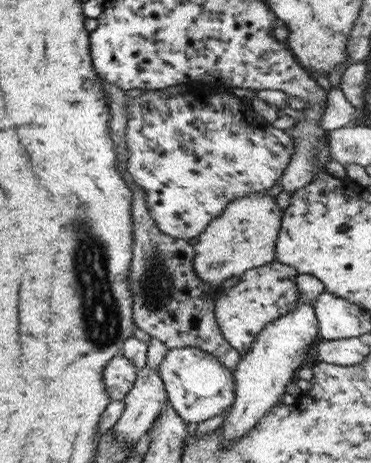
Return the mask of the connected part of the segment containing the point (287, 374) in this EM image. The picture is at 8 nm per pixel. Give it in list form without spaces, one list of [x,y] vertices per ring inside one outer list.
[[[297,274],[294,282],[299,290],[297,309],[285,313],[257,333],[249,351],[240,357],[232,371],[234,400],[219,428],[221,445],[225,447],[231,445],[237,437],[243,437],[273,405],[280,403],[282,395],[286,393],[285,385],[295,380],[307,350],[318,340],[313,300],[324,291],[324,285],[316,277],[307,274]]]

